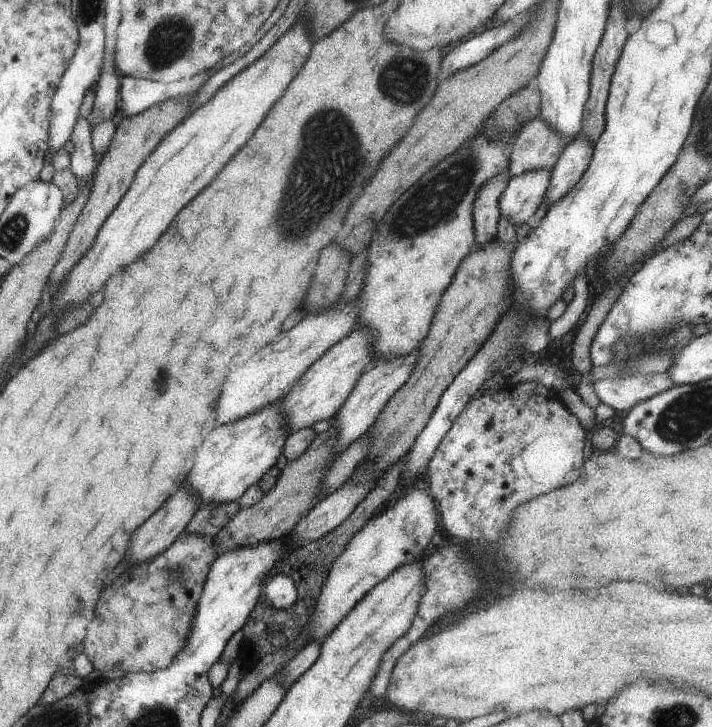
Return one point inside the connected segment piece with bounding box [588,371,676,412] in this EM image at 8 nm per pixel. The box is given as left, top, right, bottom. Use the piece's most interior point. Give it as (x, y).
(620, 392)

